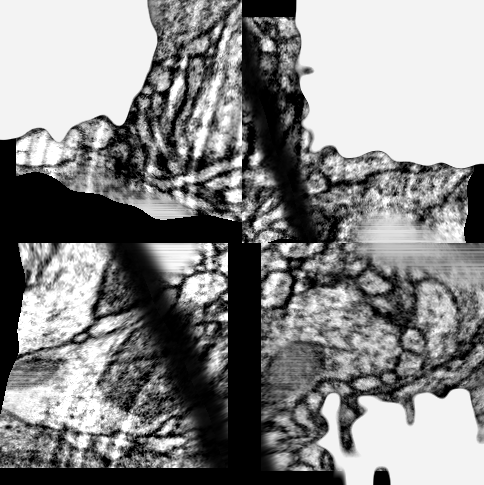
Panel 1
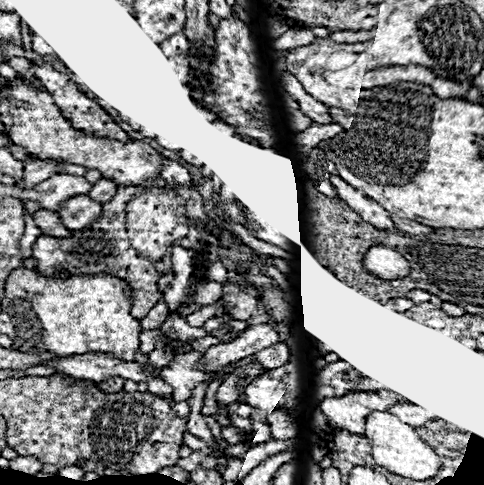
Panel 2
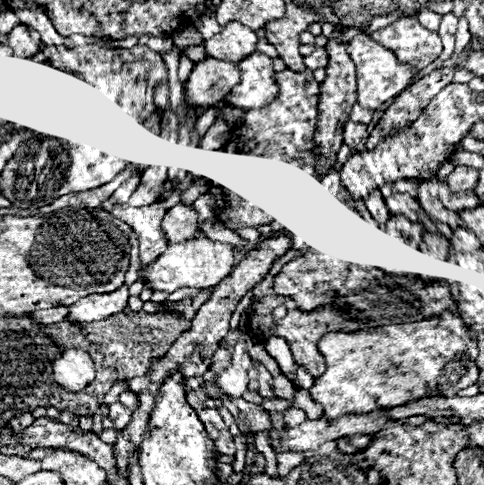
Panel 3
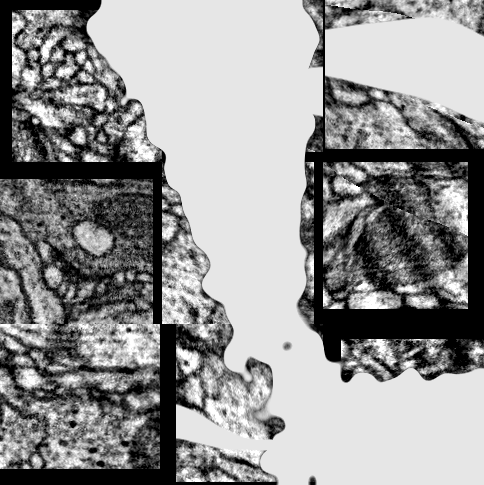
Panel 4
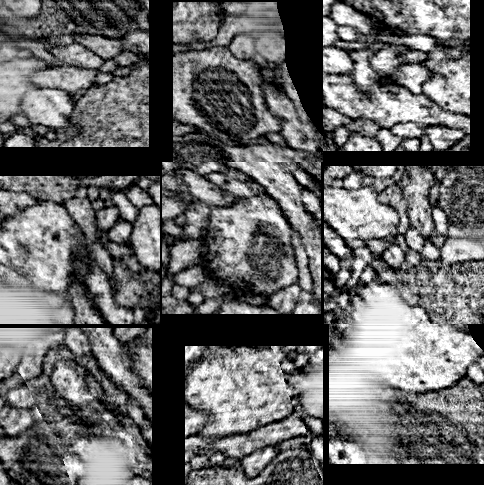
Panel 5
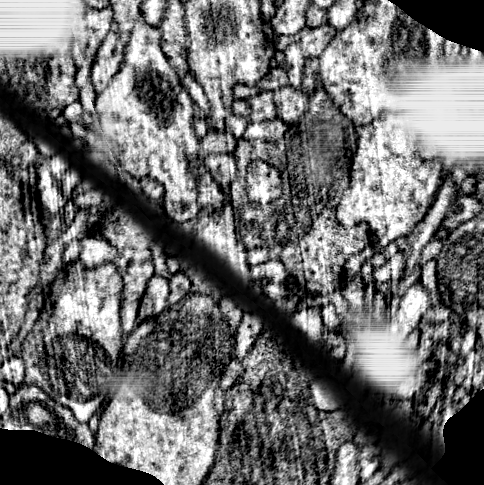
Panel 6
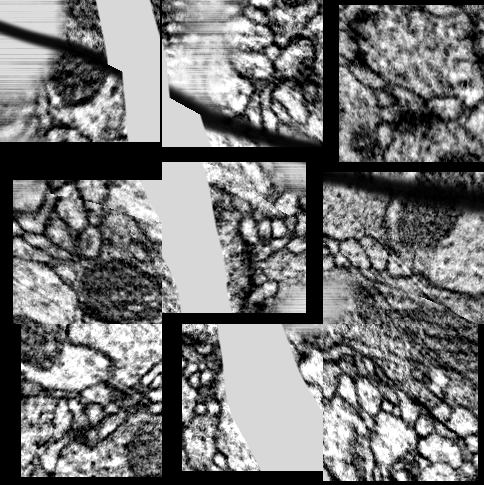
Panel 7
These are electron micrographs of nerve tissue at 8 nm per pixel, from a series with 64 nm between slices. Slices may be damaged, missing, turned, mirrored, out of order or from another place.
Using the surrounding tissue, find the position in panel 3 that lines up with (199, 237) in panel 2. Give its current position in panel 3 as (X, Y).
(263, 293)

